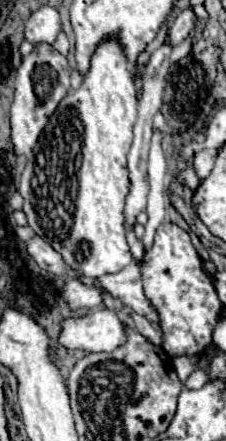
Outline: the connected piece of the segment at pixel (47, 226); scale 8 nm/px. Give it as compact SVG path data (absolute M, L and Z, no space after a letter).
M115 40L103 42L93 58L91 70L85 74L83 84L73 94L65 96L49 118L37 146L33 148L33 158L27 162L19 194L23 196L23 212L27 214L27 222L37 236L49 242L63 258L65 264L77 272L79 276L91 278L93 284L83 284L79 278L69 278L63 284L63 300L69 310L95 308L103 302L103 290L97 286L97 278L105 274L115 274L125 268L133 256L129 244L125 240L125 194L129 194L129 170L127 170L127 152L133 142L133 124L137 118L137 90L131 78L129 62L123 56L121 46Z

